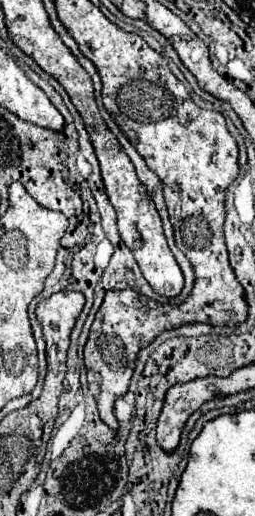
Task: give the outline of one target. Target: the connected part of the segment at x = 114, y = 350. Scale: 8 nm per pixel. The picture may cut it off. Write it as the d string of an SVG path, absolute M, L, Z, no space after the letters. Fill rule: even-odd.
M122 289L122 291L108 291L100 309L96 311L90 337L84 347L84 361L88 369L88 385L98 403L100 419L110 427L118 429L118 419L114 417L114 401L128 391L130 377L134 371L136 355L140 351L140 309L152 309L150 299L144 295Z

